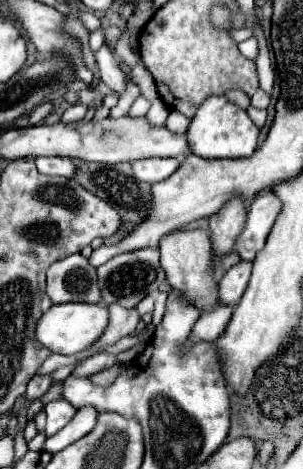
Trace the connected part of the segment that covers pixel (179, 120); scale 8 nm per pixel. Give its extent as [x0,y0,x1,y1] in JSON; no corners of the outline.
[167,112,189,134]

